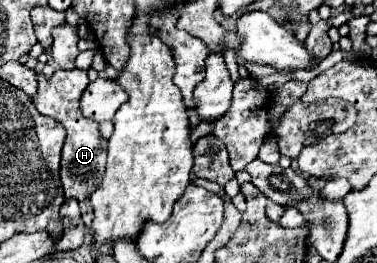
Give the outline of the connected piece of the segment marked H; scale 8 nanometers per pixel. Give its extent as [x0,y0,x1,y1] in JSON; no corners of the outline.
[32,69,106,229]

